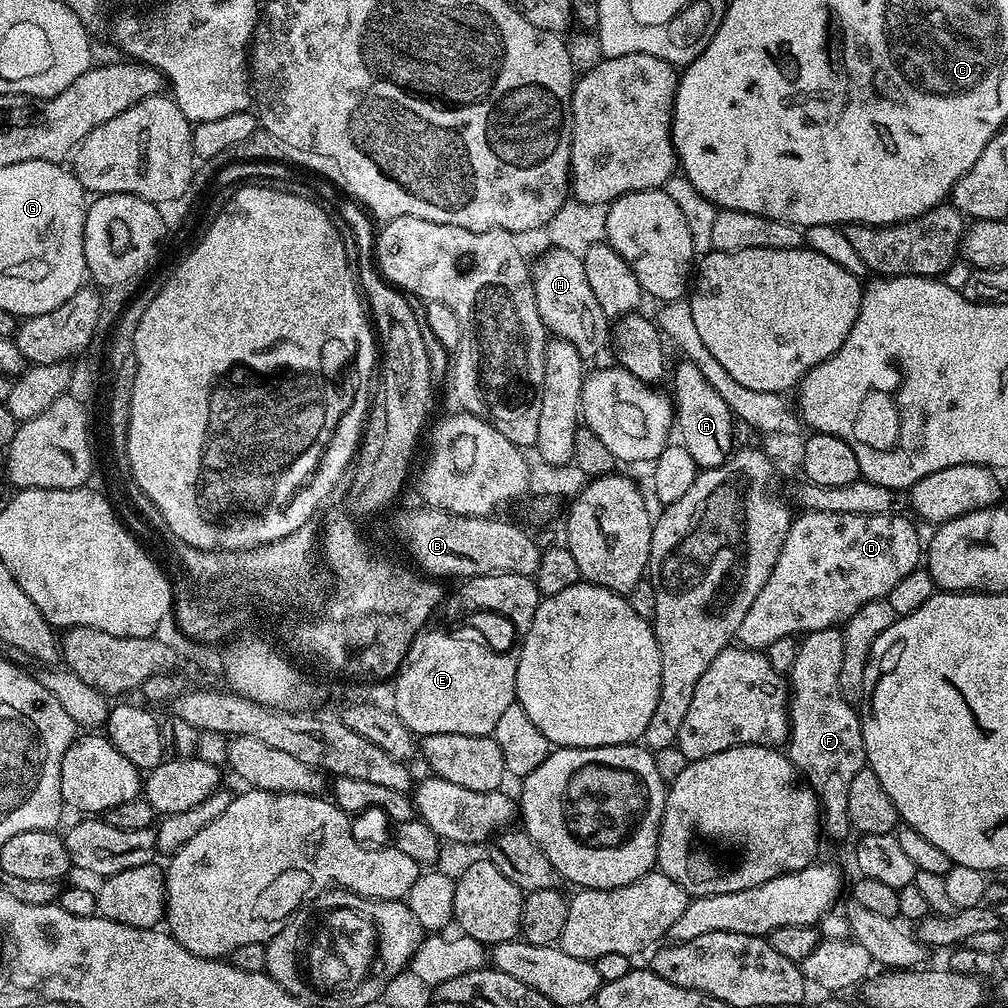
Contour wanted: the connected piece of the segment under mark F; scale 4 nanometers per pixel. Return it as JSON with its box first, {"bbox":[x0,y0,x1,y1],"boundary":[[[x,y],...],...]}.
{"bbox":[786,626,866,840],"boundary":[[[836,626],[810,632],[799,646],[790,673],[786,755],[820,801],[823,831],[840,840],[850,832],[846,810],[850,782],[858,770],[866,767],[860,713],[853,701],[844,697],[840,685],[844,634]]]}

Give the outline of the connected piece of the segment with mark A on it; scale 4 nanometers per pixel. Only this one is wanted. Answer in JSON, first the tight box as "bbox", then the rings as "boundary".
{"bbox":[671,358,734,469],"boundary":[[[685,358],[680,362],[672,376],[673,393],[671,392],[674,397],[674,424],[678,429],[679,443],[684,444],[686,450],[690,450],[697,469],[717,468],[725,464],[734,451],[732,411],[730,406],[726,406],[726,402],[722,402],[722,394],[718,394],[718,390],[714,390],[714,386],[706,382],[706,374],[702,374],[696,364]]]}

